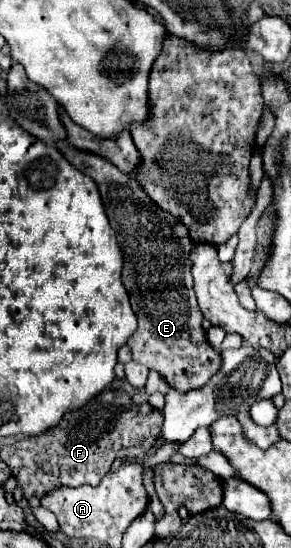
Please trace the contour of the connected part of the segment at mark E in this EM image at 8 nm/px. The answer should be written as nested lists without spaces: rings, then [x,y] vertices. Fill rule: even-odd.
[[[67,142],[57,146],[79,172],[93,178],[99,186],[105,214],[125,256],[123,284],[139,320],[139,328],[127,340],[133,360],[159,372],[175,390],[183,390],[183,386],[199,386],[199,380],[209,380],[209,374],[215,374],[217,368],[221,368],[221,354],[209,346],[201,326],[203,316],[195,300],[189,260],[193,240],[189,238],[187,228],[175,216],[163,212],[139,184],[137,188],[127,188],[127,184],[133,182],[131,176],[123,174],[115,164],[109,164],[109,160],[81,152]]]

